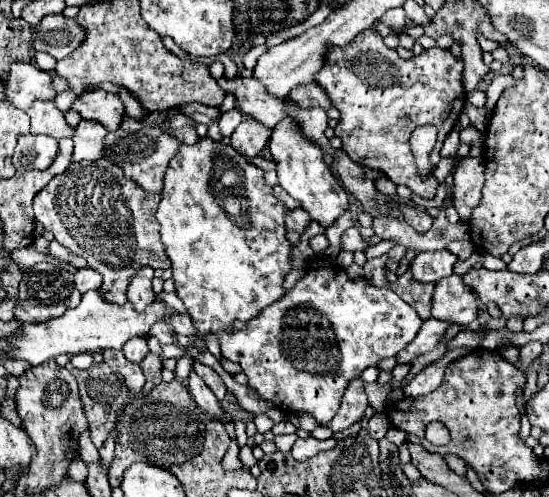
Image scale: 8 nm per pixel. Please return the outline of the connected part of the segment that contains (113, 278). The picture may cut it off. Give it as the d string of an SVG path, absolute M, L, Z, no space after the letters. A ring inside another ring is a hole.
M110 160L100 162L100 173L95 173L92 164L90 161L71 163L62 175L52 177L52 181L36 193L32 207L36 221L54 233L62 247L84 257L88 267L104 277L100 287L104 299L124 305L126 289L140 267L170 267L160 241L160 225L154 217L160 195L144 191L124 175L122 167L116 167Z

